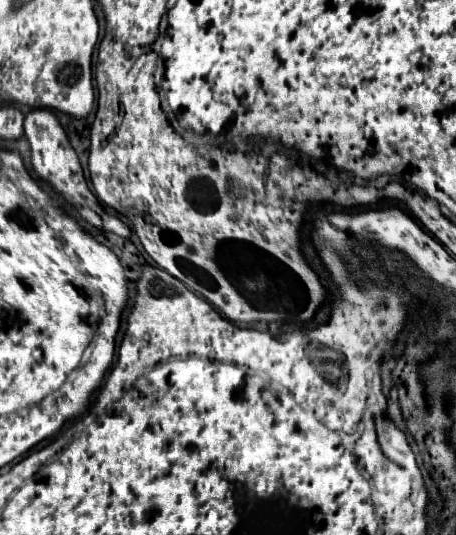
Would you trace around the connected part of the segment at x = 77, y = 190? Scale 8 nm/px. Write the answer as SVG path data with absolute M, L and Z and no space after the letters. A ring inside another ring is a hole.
M35 108L31 110L27 116L25 116L25 136L31 144L31 162L33 162L33 168L35 172L47 180L67 202L71 202L77 212L93 226L101 228L101 230L107 230L107 232L115 232L119 236L125 236L129 238L131 230L129 226L119 220L117 216L113 214L107 214L107 210L103 208L103 204L95 198L95 194L89 190L87 182L85 182L85 176L83 176L83 168L79 164L79 158L75 154L75 150L71 148L71 142L61 126L61 122L57 120L57 116L51 112L51 110L43 110L43 108Z

